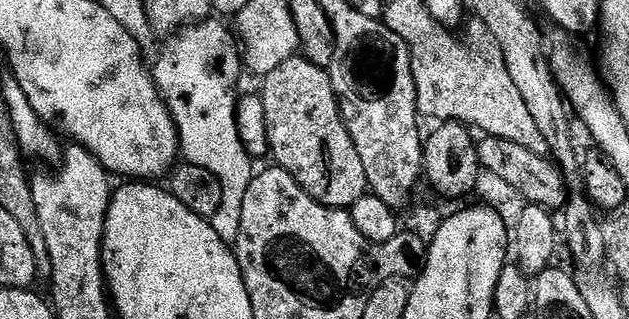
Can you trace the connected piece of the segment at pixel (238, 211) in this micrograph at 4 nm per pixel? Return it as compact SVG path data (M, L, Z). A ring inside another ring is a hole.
M209 18L181 28L167 41L168 49L155 57L151 69L152 79L156 81L156 89L164 97L166 106L176 123L180 139L180 156L187 163L202 166L202 170L210 170L222 182L222 206L218 206L218 214L210 217L214 234L222 238L229 246L235 245L238 230L242 230L242 202L246 198L246 190L250 190L250 182L254 175L253 157L248 155L248 144L240 141L240 124L236 121L236 87L240 84L242 73L242 48L234 35L220 18Z

